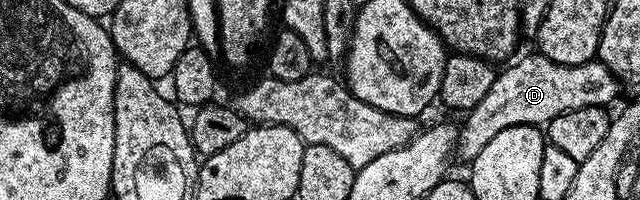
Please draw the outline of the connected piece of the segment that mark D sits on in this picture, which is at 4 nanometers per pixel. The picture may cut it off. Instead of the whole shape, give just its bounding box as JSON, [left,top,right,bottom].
[455,53,621,161]

